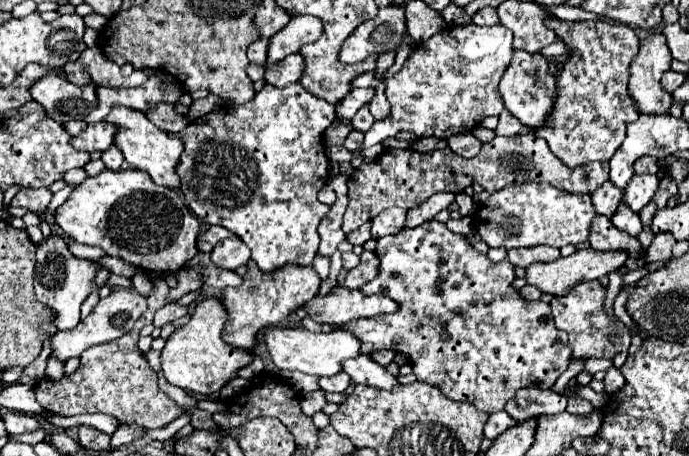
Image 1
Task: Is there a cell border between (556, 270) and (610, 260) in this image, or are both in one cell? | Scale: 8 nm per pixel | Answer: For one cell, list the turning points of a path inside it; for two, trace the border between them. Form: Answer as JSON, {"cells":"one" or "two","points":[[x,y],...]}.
{"cells":"one","points":[[583,264]]}

